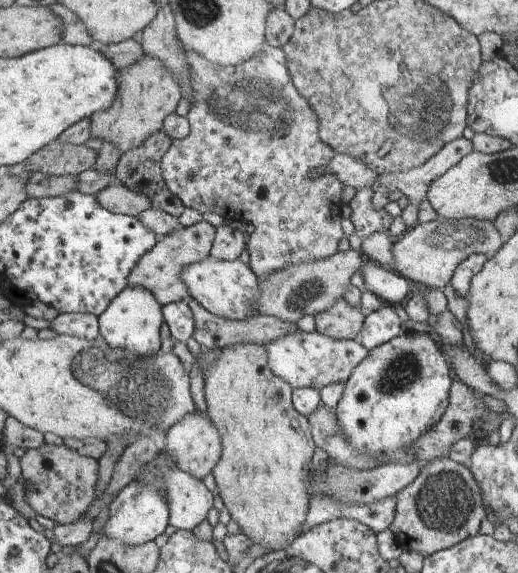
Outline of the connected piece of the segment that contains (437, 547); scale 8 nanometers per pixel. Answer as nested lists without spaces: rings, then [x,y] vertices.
[[[449,457],[435,458],[429,462],[417,477],[417,480],[404,488],[396,497],[396,517],[390,529],[394,534],[397,534],[401,544],[403,544],[403,533],[405,533],[410,550],[417,551],[424,557],[451,548],[463,542],[467,537],[475,536],[479,522],[485,516],[485,512],[481,508],[481,500],[479,500],[479,488],[473,482],[467,466],[454,462]]]

